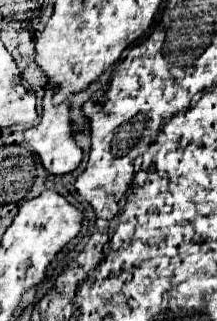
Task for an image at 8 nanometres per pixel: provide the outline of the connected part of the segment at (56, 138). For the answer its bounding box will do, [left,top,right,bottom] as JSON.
[25,90,83,176]

